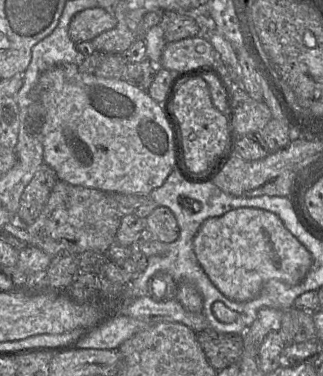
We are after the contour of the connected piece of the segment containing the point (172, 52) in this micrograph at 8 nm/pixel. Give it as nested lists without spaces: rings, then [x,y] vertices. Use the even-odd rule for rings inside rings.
[[[205,36],[166,43],[160,60],[160,67],[172,74],[206,64],[217,64],[217,52]]]

